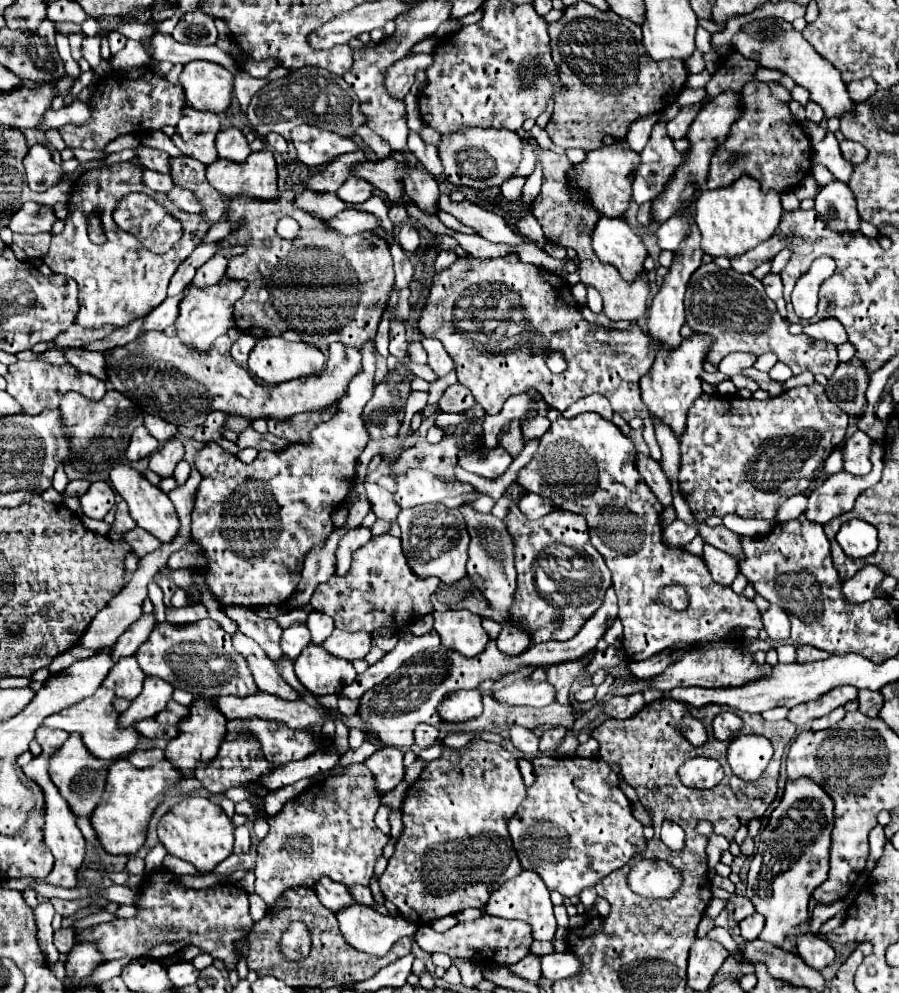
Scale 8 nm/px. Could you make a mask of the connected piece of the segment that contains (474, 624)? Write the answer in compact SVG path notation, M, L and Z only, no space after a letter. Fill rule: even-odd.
M467 609L435 611L435 631L441 643L465 657L475 657L485 649L489 641L487 631L481 627L481 617Z

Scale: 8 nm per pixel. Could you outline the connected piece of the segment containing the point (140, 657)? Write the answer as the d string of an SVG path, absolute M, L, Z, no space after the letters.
M201 619L187 625L173 625L169 621L157 623L147 641L137 649L135 659L145 675L165 679L177 689L191 691L195 697L243 697L257 691L245 659L231 645L231 635L213 619Z

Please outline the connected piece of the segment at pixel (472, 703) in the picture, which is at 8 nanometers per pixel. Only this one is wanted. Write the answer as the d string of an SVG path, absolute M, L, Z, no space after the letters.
M453 691L439 707L439 715L449 723L465 723L483 713L481 693L475 691Z

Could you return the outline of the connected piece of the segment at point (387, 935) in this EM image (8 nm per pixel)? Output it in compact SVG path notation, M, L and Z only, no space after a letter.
M351 905L339 911L337 921L345 941L357 951L373 957L387 955L397 939L417 931L417 925L401 915L381 915L365 905Z

